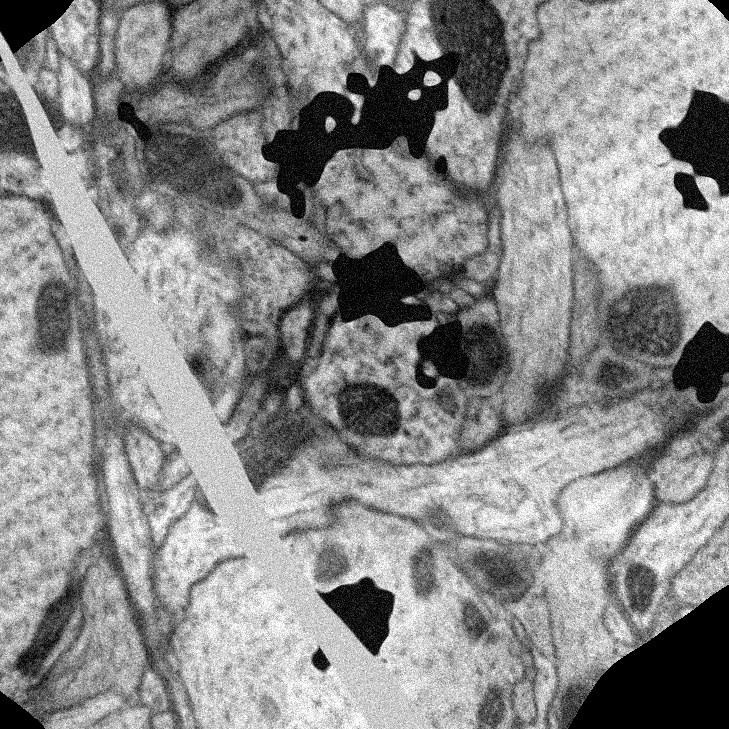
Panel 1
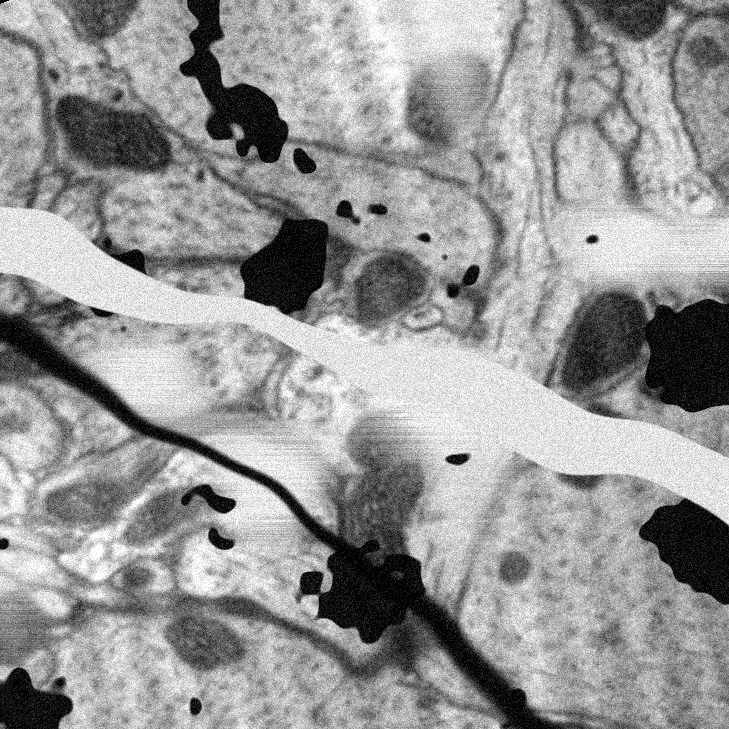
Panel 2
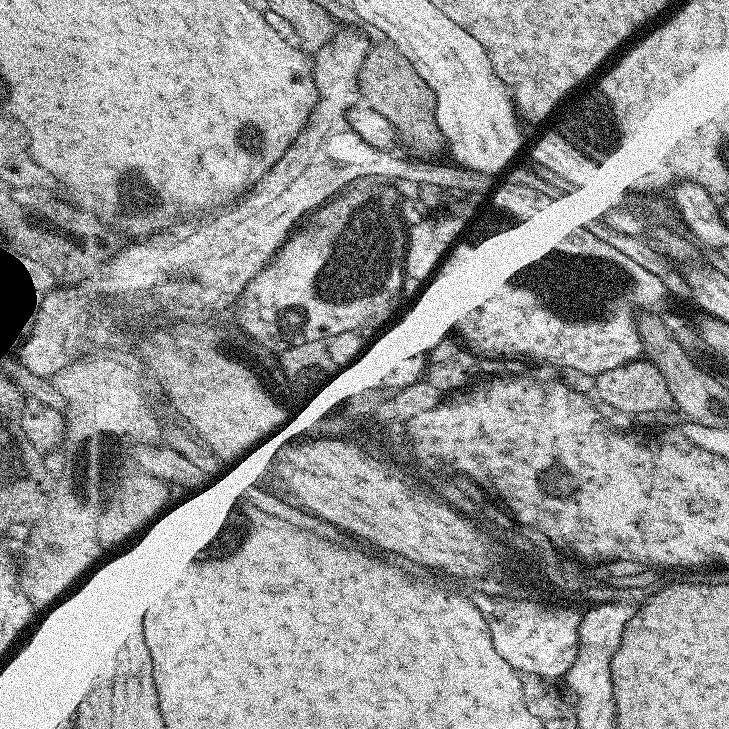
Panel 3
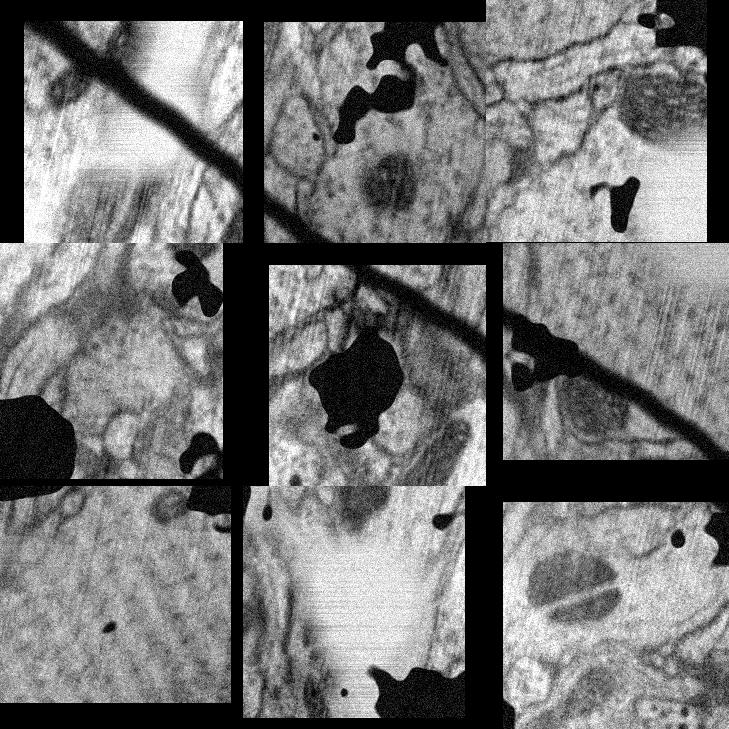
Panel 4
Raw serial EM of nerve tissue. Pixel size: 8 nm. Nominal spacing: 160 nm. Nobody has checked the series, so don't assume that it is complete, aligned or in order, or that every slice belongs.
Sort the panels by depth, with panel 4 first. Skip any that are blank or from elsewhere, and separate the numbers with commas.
4, 3, 2, 1

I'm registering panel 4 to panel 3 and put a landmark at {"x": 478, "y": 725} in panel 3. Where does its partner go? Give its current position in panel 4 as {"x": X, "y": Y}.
{"x": 630, "y": 168}

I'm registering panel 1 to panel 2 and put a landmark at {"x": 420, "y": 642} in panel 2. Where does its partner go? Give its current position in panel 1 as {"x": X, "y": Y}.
{"x": 118, "y": 528}

